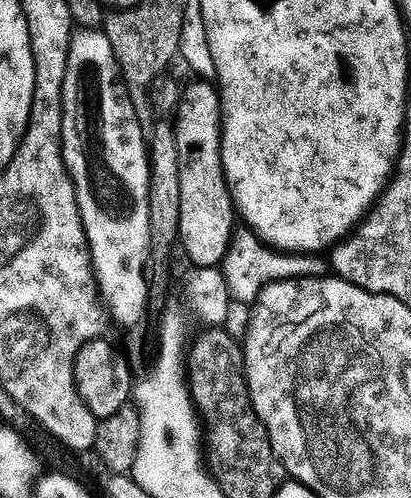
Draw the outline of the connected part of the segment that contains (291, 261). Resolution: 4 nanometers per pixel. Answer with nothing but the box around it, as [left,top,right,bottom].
[220,228,332,303]

